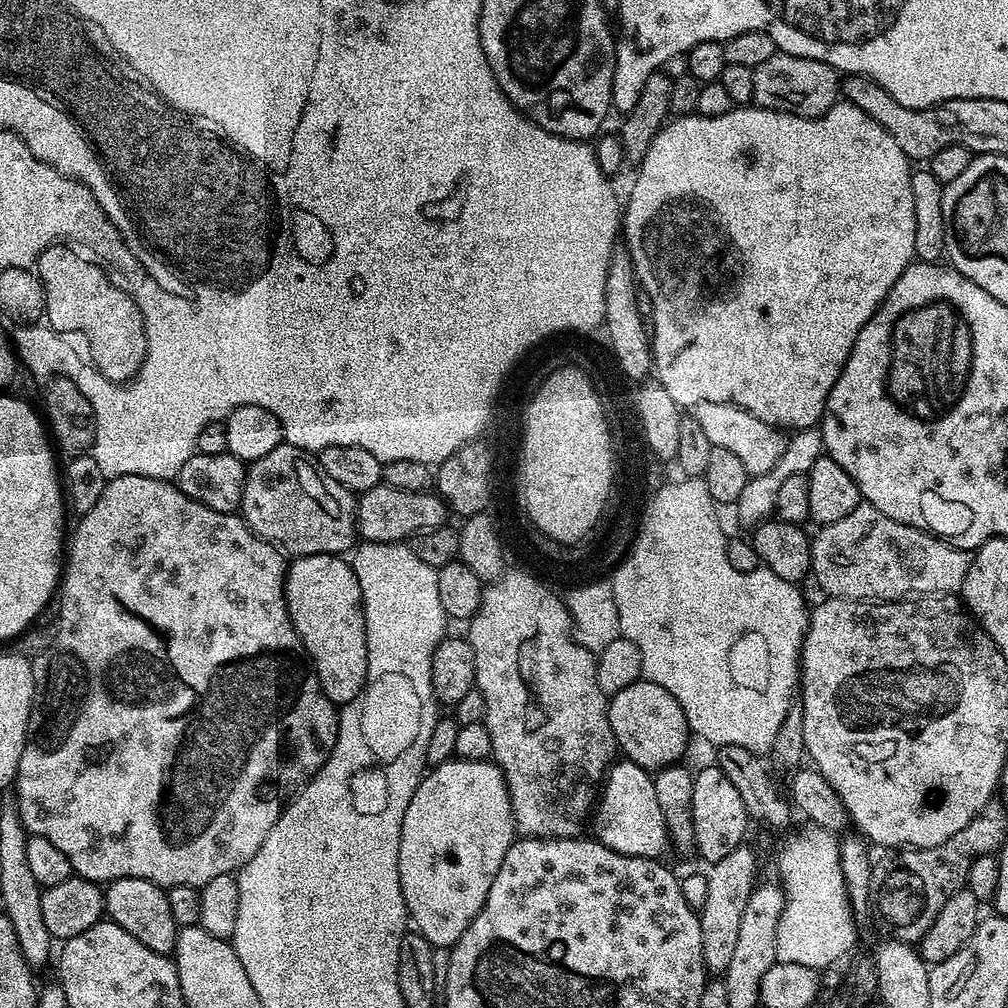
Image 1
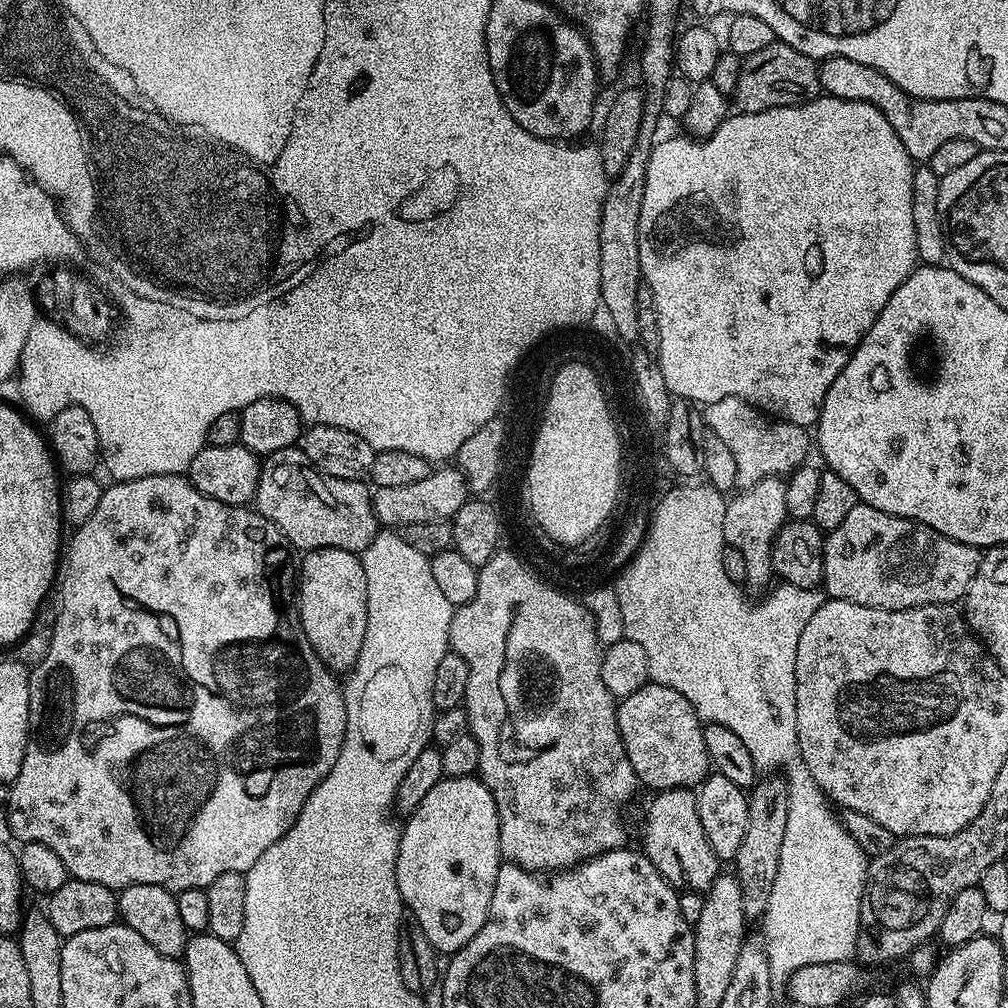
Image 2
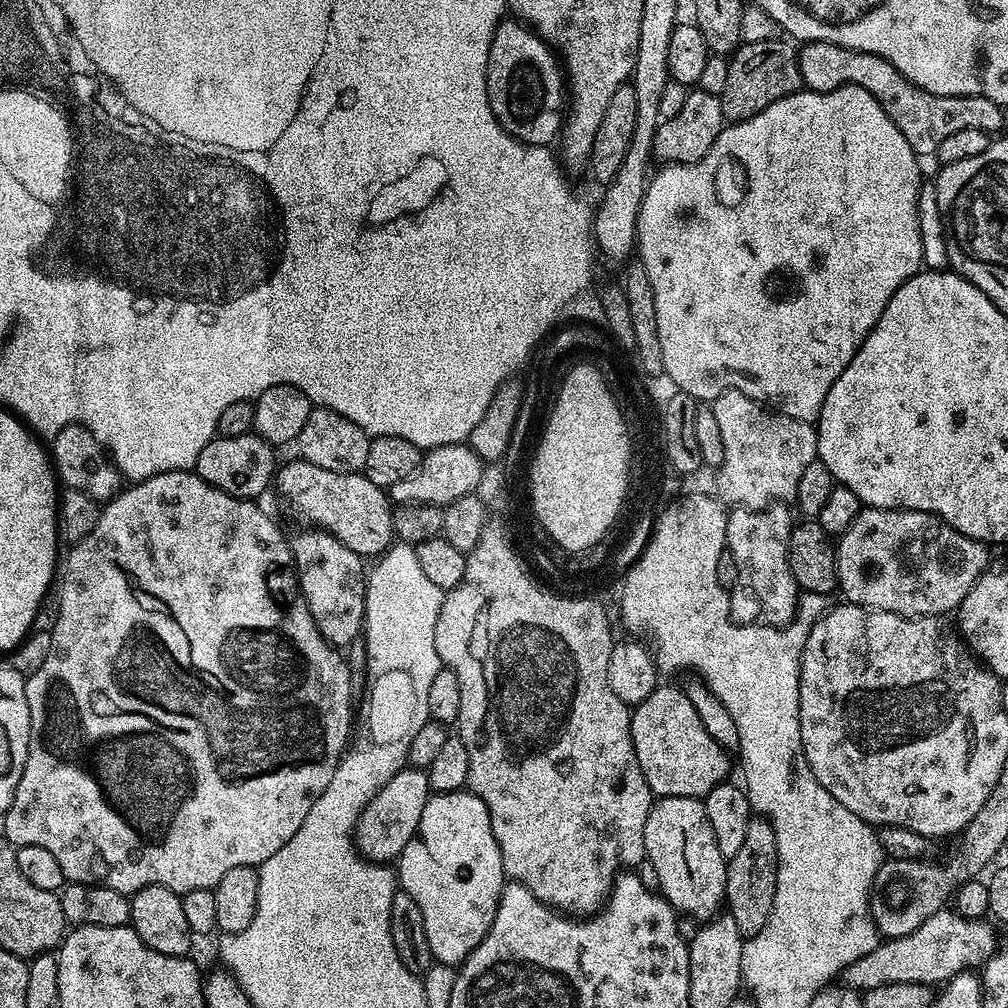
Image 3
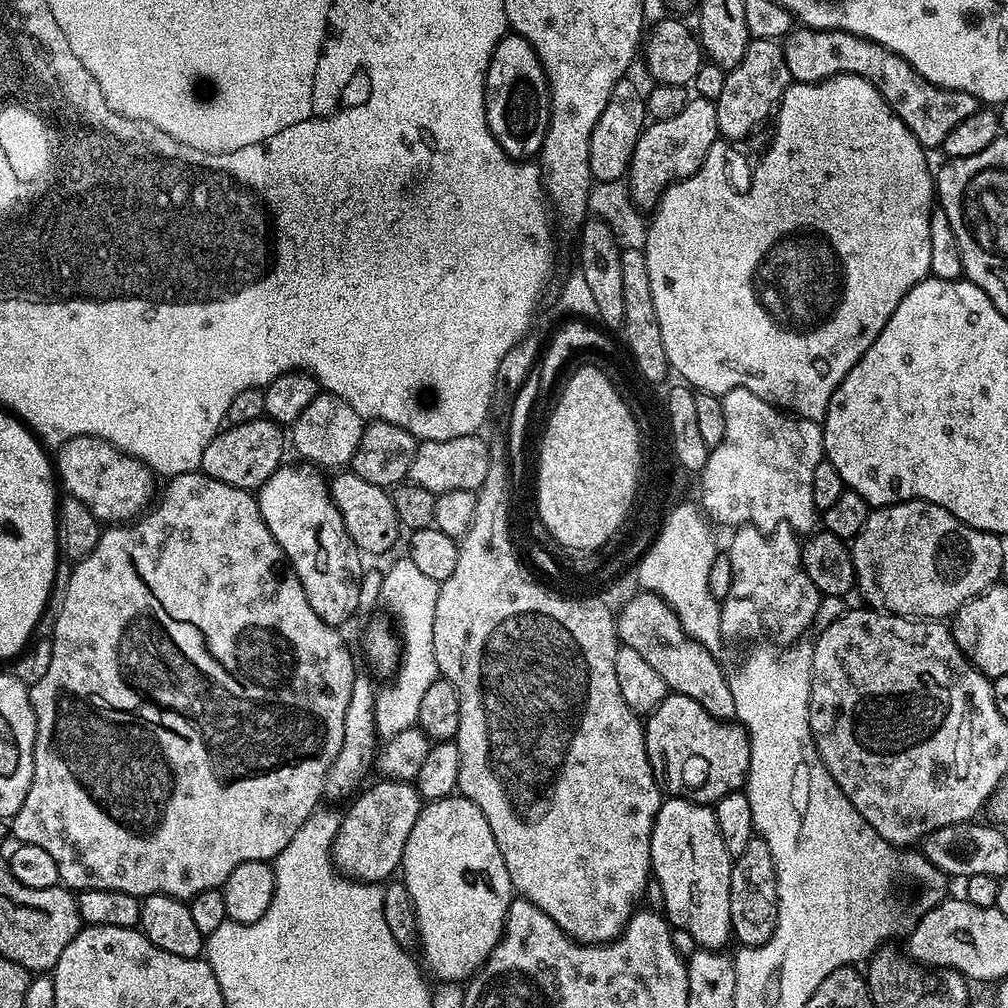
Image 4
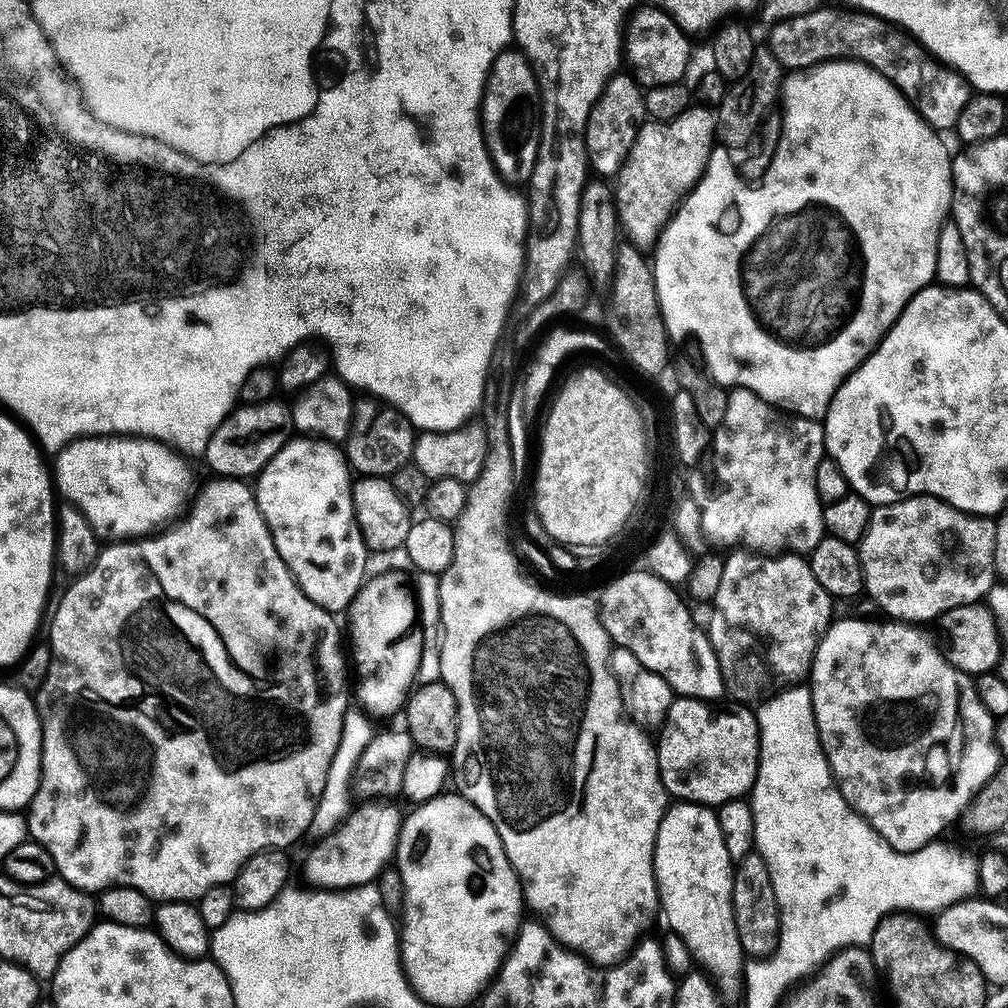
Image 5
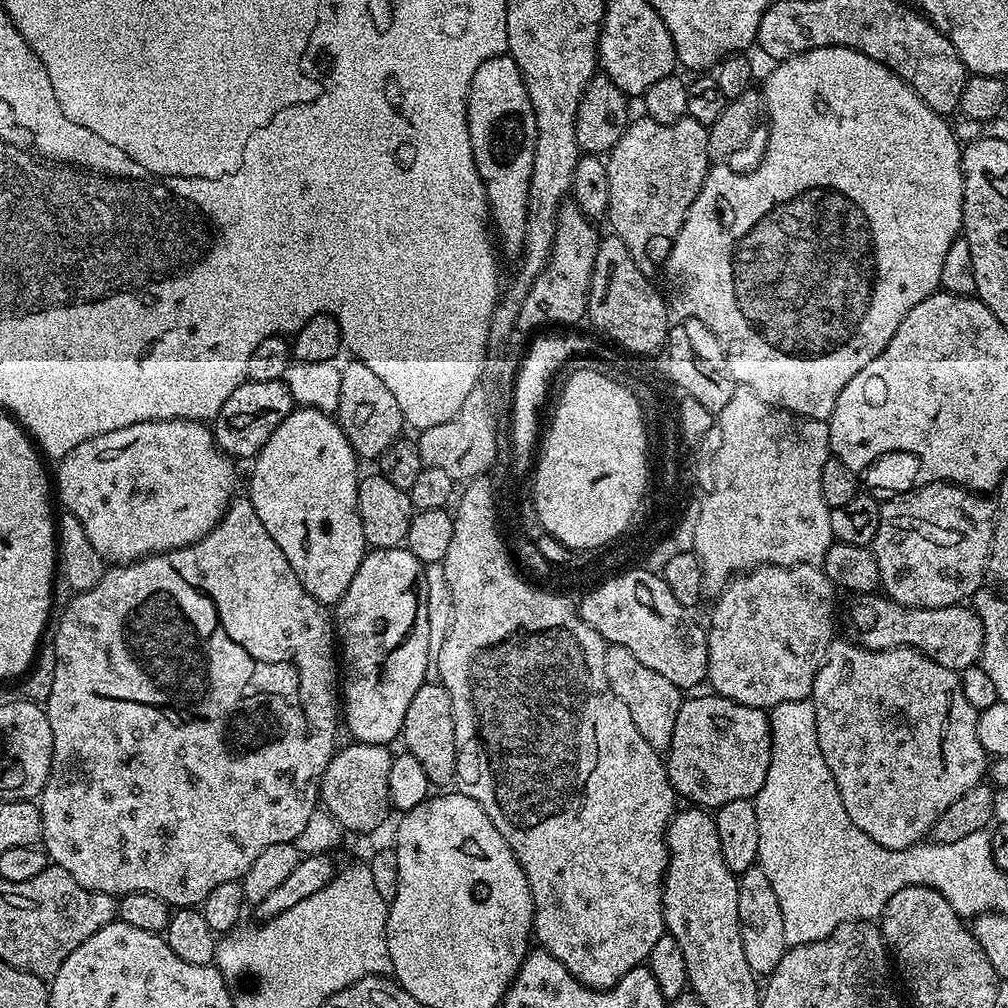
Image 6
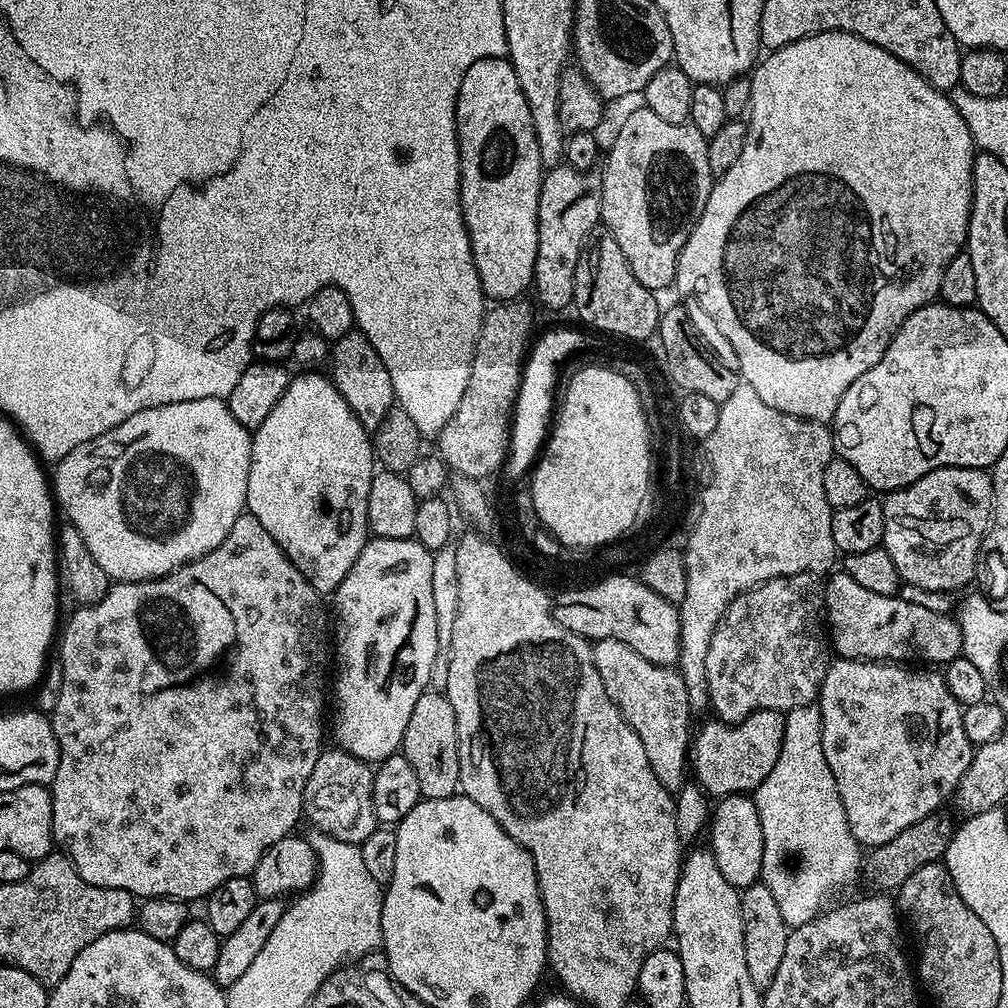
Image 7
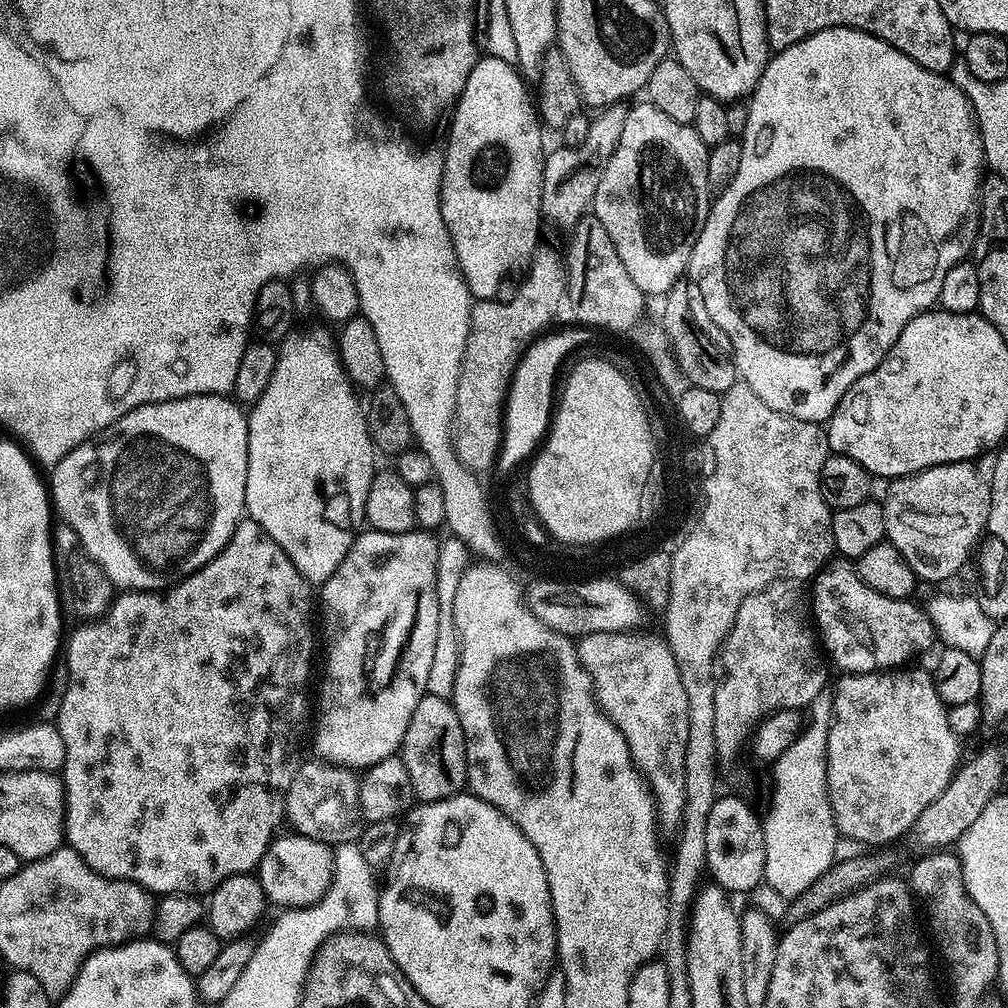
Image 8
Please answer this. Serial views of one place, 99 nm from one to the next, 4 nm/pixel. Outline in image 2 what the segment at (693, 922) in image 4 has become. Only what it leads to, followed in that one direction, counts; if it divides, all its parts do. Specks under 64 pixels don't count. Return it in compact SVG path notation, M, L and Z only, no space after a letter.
M665 788L657 791L648 808L648 817L644 820L644 855L654 862L658 874L666 878L677 890L707 893L708 887L716 881L722 872L722 861L710 850L710 842L706 842L706 830L702 830L702 822L698 819L698 802L696 792L691 788Z

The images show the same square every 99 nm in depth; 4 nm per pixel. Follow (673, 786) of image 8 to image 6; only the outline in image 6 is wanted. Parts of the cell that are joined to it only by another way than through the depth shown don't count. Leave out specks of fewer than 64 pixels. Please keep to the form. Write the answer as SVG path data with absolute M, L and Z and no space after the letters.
M617 644L605 647L604 665L606 678L614 694L618 694L622 702L626 702L626 710L630 710L630 718L634 718L634 726L638 726L638 734L642 734L642 738L646 738L646 742L650 742L650 746L657 752L667 753L670 742L674 738L674 722L682 703L681 689L676 688L674 682L670 682L670 678L662 678L658 670L650 670L650 666L642 666L642 662L638 662L638 658L630 654L630 650Z

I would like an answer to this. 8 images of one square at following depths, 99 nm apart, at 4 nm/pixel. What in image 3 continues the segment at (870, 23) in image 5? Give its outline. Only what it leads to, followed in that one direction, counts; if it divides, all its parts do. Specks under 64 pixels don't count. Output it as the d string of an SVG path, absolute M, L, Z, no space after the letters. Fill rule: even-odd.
M825 40L807 41L799 49L796 64L800 67L800 79L803 87L810 92L832 92L847 84L857 84L866 89L886 110L890 122L902 130L902 138L910 142L917 157L931 157L942 146L949 134L958 130L982 130L989 134L1005 127L1002 114L1005 109L990 98L975 96L939 96L922 90L910 82L889 60L875 56L872 52L859 52L853 48L843 48ZM804 48L804 49L803 49Z

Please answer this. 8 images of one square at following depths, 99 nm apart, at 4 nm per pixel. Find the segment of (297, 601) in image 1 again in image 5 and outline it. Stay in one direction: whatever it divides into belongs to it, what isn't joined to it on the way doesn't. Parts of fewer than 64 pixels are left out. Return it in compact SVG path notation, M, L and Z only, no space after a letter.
M327 438L300 439L304 440L289 439L255 477L256 501L274 538L274 546L278 554L282 554L282 562L286 562L286 566L292 571L306 598L310 598L327 612L340 614L360 593L360 585L364 583L369 571L370 549L364 545L356 521L356 511L352 506L354 480L350 475L350 465L345 453L341 449L339 452L336 449L339 447Z

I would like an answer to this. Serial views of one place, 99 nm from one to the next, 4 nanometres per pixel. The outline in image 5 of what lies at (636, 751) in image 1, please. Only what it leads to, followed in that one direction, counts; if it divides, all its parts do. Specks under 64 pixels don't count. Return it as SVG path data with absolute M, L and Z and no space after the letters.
M691 696L673 699L668 717L659 729L658 770L664 789L677 801L719 806L728 800L747 797L754 786L760 765L760 723L756 721L756 713L740 702L732 702L729 708L716 707L720 706L713 706L706 700L693 700Z

